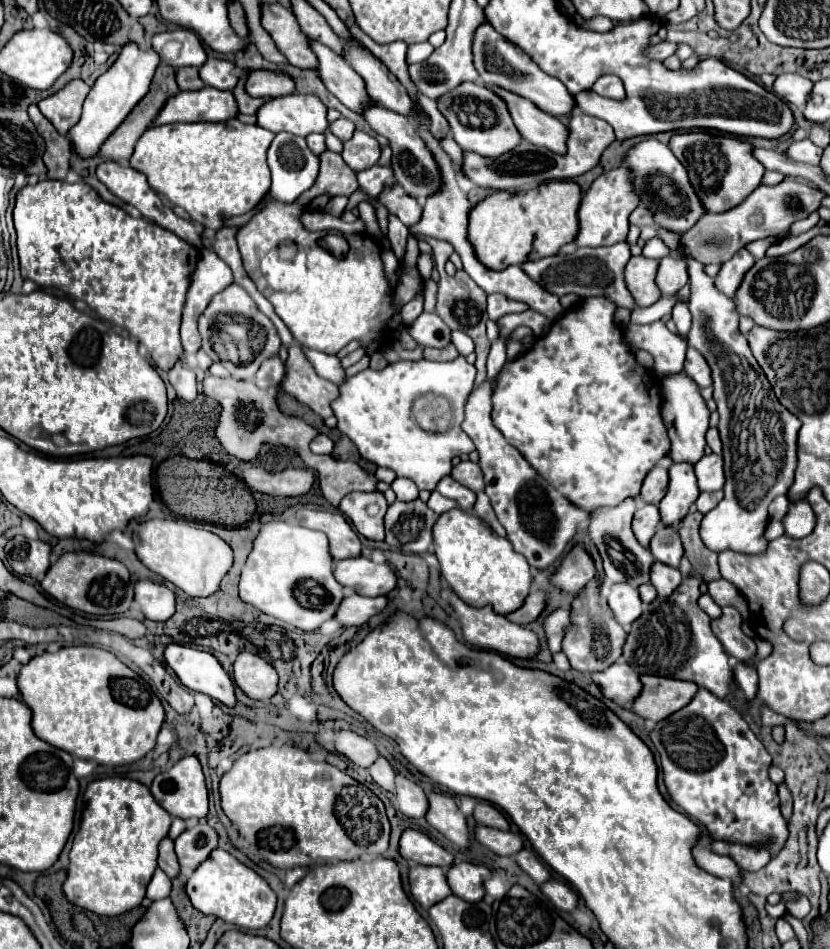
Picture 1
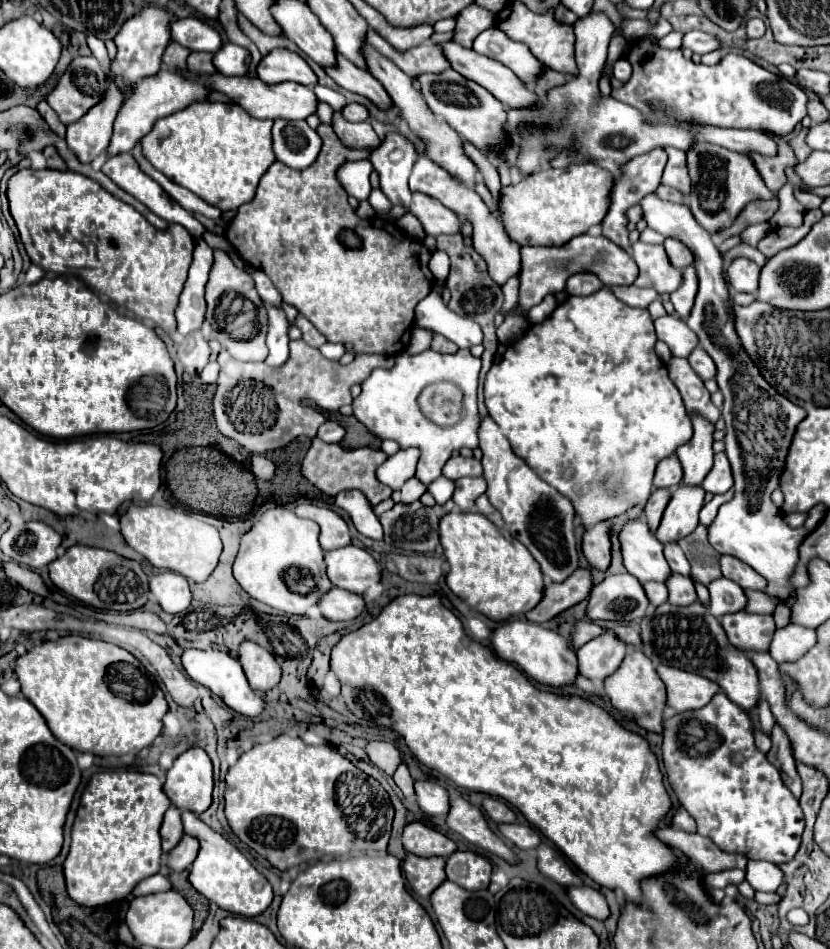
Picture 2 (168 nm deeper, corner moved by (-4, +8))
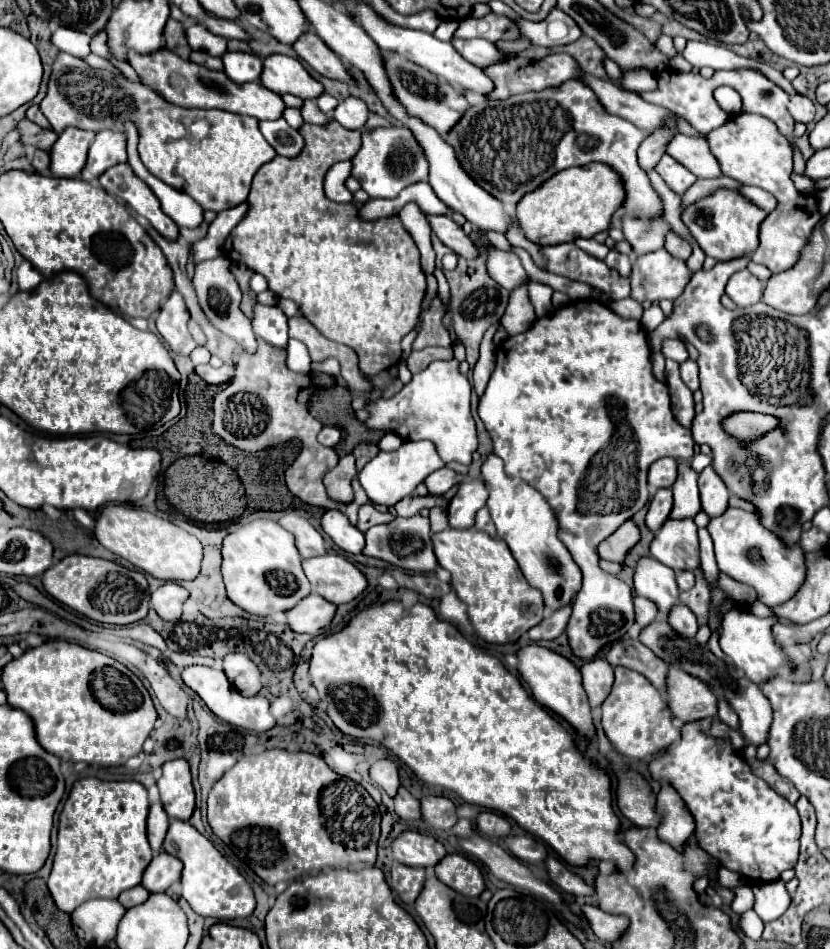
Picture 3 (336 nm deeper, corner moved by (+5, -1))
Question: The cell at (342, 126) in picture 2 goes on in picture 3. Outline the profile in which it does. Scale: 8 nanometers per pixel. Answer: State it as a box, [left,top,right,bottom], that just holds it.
[301,100,329,124]

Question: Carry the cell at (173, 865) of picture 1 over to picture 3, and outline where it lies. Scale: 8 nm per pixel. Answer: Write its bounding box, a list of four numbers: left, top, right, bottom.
[147,802,169,852]

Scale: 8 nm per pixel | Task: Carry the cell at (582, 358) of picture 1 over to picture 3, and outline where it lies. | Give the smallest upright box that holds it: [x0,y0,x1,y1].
[479,298,695,662]

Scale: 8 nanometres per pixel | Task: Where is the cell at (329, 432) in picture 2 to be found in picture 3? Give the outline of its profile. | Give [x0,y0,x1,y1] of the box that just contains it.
[319,426,341,446]

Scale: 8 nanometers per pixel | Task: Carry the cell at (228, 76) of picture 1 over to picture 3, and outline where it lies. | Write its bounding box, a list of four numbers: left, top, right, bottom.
[223,52,263,84]

